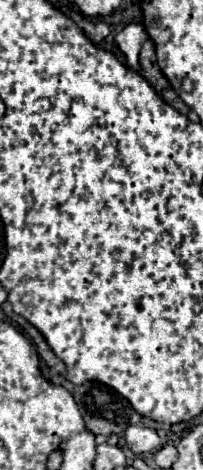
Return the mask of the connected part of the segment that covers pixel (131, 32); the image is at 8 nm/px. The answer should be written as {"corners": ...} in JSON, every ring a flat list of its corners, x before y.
{"corners":[[128,24,122,32,118,32,118,36,116,36,116,42,118,42,118,46,120,46,120,50,126,54,126,58,128,58,128,66,132,68,132,70,136,70,136,72,142,72,142,68,140,68,140,62,138,62,138,52,140,52,140,48,142,48,142,44,144,44,144,40,148,38,148,34,146,34,146,30,144,30,144,26,142,24]]}

